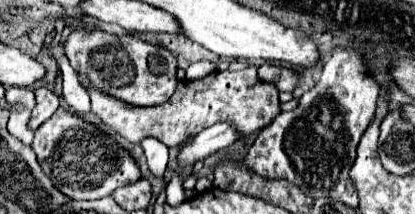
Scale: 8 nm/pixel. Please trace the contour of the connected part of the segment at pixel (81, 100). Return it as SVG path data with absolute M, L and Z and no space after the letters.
M58 43L56 47L52 47L52 55L56 57L60 69L62 69L62 79L64 79L64 89L62 89L62 95L64 95L64 101L80 115L88 113L88 107L90 107L90 97L86 93L86 89L82 85L78 85L78 77L76 77L76 71L70 67L66 55L64 55L64 49L62 45Z

